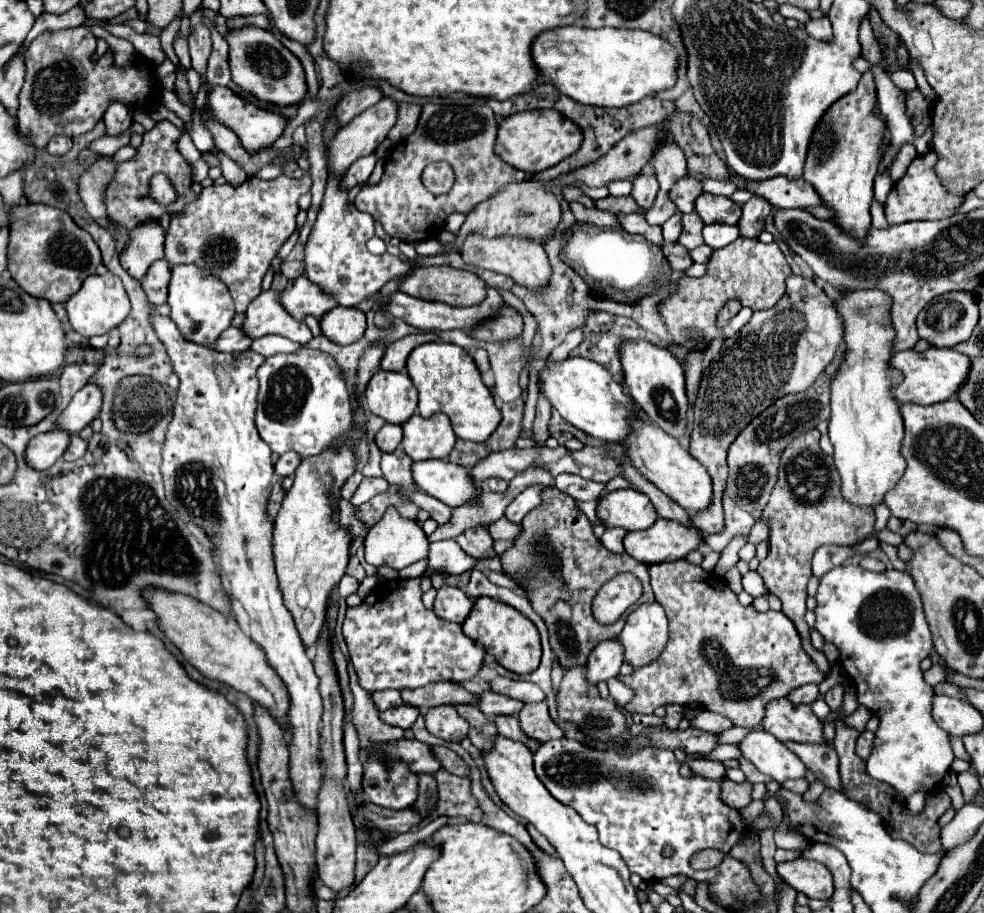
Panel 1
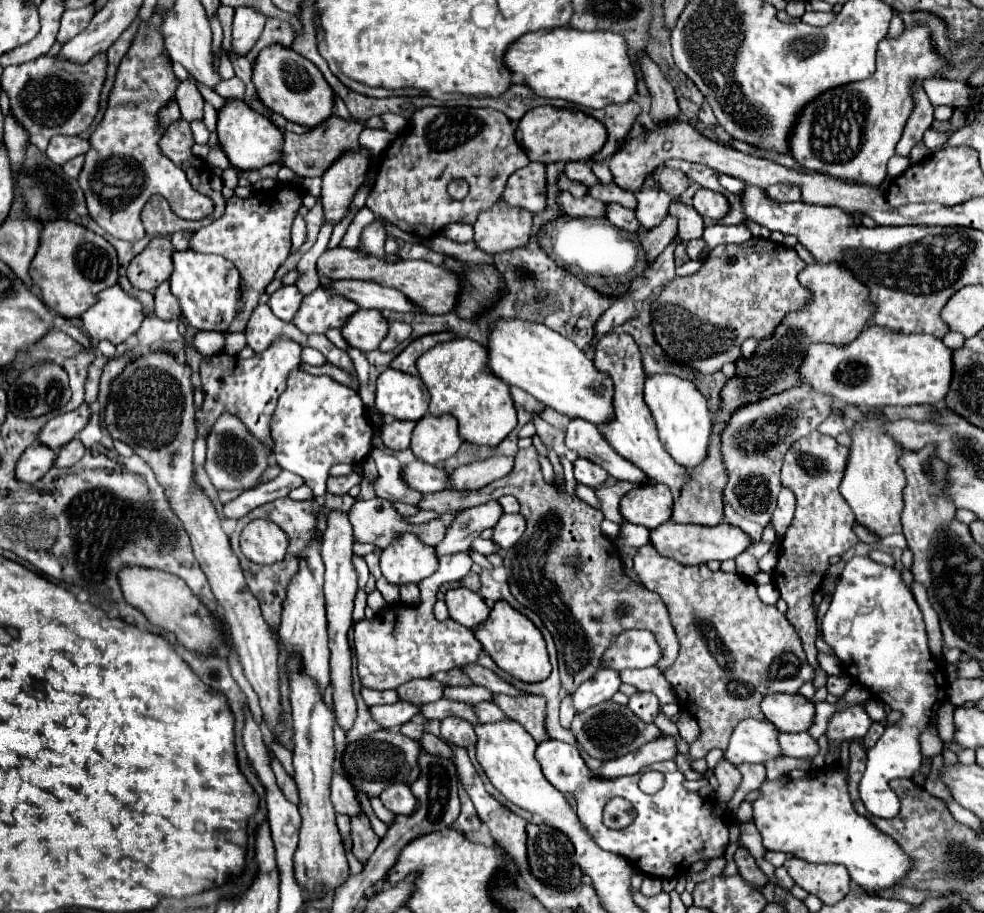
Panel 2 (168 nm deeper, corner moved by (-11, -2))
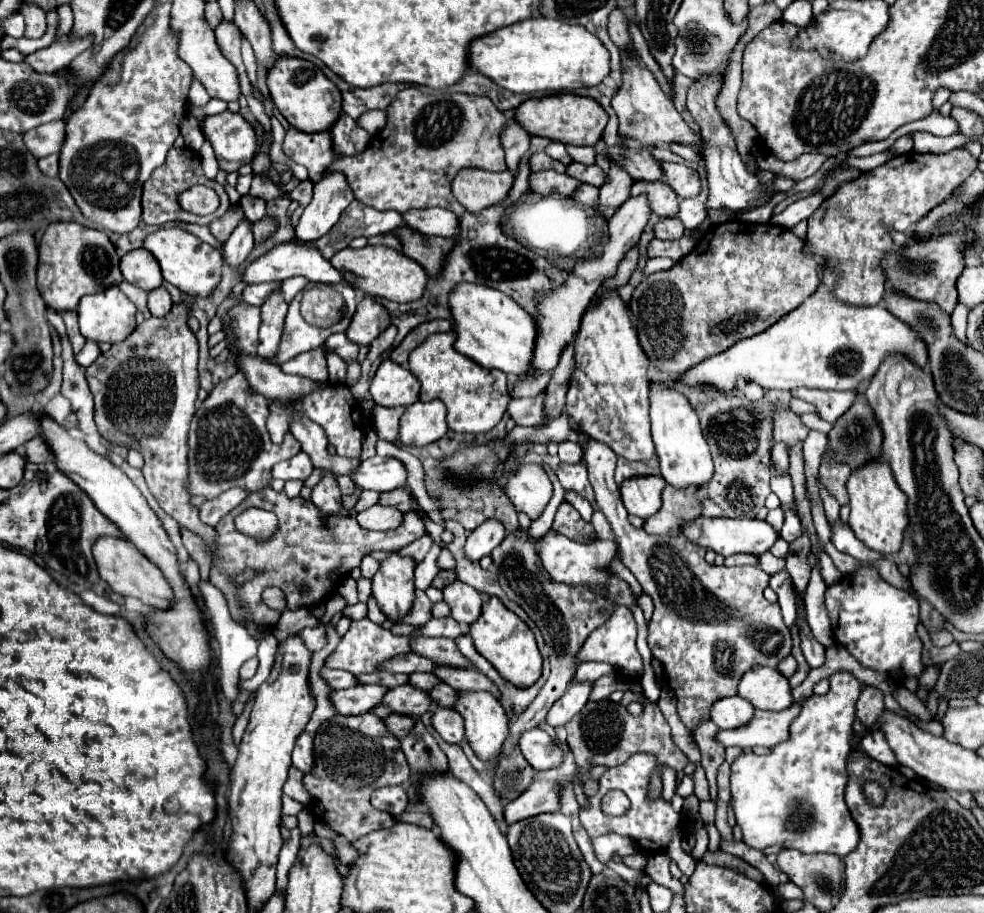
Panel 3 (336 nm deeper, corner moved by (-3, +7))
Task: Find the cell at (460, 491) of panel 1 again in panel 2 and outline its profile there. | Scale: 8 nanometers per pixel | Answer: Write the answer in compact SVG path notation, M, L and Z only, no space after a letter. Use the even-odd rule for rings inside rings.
M414 460L402 468L402 480L416 492L430 494L448 486L448 476L442 468Z

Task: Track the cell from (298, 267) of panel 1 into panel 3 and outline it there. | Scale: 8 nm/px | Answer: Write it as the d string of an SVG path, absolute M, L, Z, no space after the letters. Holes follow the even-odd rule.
M366 245L362 249L346 247L346 249L340 249L330 259L330 263L338 271L342 271L348 281L358 283L358 289L362 289L364 293L378 295L378 297L384 297L384 299L390 299L396 303L416 301L428 285L428 273L426 273L426 269L422 269L422 265L414 263L404 253L390 249L386 245Z

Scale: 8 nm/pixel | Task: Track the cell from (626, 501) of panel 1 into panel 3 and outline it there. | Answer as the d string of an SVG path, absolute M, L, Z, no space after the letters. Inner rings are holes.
M632 477L632 479L626 479L620 485L620 495L622 495L624 507L632 515L648 519L662 505L660 493L662 493L664 485L666 485L666 481L662 481L662 477Z

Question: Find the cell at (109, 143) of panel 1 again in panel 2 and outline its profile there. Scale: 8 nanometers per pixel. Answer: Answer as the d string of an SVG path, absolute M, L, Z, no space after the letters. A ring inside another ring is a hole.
M54 136L50 138L50 144L46 148L46 156L54 162L54 164L64 164L68 160L72 160L74 156L86 154L86 150L90 148L88 140L82 140L80 136Z

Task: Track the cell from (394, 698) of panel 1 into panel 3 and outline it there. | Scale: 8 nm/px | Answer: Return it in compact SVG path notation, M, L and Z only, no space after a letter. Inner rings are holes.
M324 671L324 679L328 681L328 685L332 685L332 689L348 689L348 687L354 687L354 685L360 685L358 679L352 675L352 673L346 673L346 671Z

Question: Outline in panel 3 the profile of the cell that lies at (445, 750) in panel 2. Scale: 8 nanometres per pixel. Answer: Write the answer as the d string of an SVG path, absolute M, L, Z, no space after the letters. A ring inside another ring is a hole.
M394 713L394 715L390 715L384 723L386 723L386 727L390 729L392 735L396 735L398 739L402 739L402 737L406 737L406 733L410 733L410 729L414 727L414 717L406 717L406 715Z

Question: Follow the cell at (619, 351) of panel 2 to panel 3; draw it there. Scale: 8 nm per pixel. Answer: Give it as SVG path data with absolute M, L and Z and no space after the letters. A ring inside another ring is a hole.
M616 291L606 293L596 307L584 313L580 331L576 333L574 351L576 351L574 353L576 369L570 381L570 391L566 395L566 413L570 415L570 419L582 425L582 431L588 437L594 437L596 441L606 443L616 455L624 459L630 459L630 461L654 459L656 453L654 453L654 443L650 437L650 421L648 421L650 379L646 375L650 361L638 343L638 333L630 321L630 311L622 303Z

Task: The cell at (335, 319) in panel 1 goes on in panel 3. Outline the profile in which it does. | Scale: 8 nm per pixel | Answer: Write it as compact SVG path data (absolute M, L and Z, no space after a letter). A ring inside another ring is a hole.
M364 297L346 329L346 335L350 341L358 345L370 345L388 325L390 325L388 311L370 297Z

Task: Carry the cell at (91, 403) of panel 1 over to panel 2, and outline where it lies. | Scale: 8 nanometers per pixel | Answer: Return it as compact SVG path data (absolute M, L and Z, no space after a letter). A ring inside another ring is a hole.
M82 404L72 412L50 418L40 428L36 440L38 440L38 444L44 444L44 446L48 446L52 450L58 450L66 442L70 442L72 438L78 436L78 432L86 426L88 418L90 418L90 408L86 404Z

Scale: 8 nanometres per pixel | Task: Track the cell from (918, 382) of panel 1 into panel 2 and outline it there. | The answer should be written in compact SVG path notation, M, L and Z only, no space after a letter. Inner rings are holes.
M868 326L854 342L844 346L810 344L802 358L802 366L798 374L800 374L800 382L808 384L814 392L828 394L838 402L856 404L860 408L872 408L884 404L898 404L898 406L940 404L946 398L946 390L952 378L950 352L952 350L946 348L942 340L930 334L904 334L884 326Z

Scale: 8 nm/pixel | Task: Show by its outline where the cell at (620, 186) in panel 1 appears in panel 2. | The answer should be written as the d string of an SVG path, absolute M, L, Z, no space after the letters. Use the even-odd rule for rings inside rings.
M590 160L590 168L592 168L592 172L596 174L596 178L598 178L600 182L614 182L606 162L592 162L592 160Z

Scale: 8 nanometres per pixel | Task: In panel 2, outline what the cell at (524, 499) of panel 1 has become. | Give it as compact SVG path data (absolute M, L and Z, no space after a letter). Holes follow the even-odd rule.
M502 514L502 518L494 526L492 542L500 550L508 550L520 540L524 530L526 530L526 522L524 522L522 514L516 514L516 516L514 514Z

